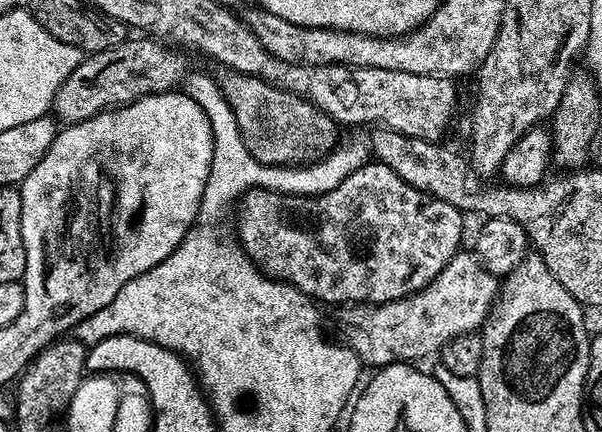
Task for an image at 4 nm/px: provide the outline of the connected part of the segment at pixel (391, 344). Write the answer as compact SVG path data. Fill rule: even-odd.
M461 250L420 292L413 296L391 300L385 304L357 304L343 309L344 324L348 327L346 343L360 355L361 365L372 364L373 369L385 368L387 364L420 362L423 356L439 353L448 340L467 336L483 329L488 313L498 299L498 277L484 269L483 264L471 251Z

